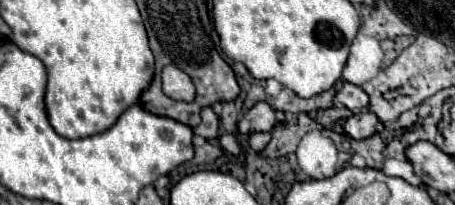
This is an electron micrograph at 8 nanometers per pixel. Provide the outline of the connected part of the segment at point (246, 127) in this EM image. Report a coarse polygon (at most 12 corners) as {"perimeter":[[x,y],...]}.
{"perimeter":[[258,102],[238,122],[238,134],[272,132],[274,108]]}

